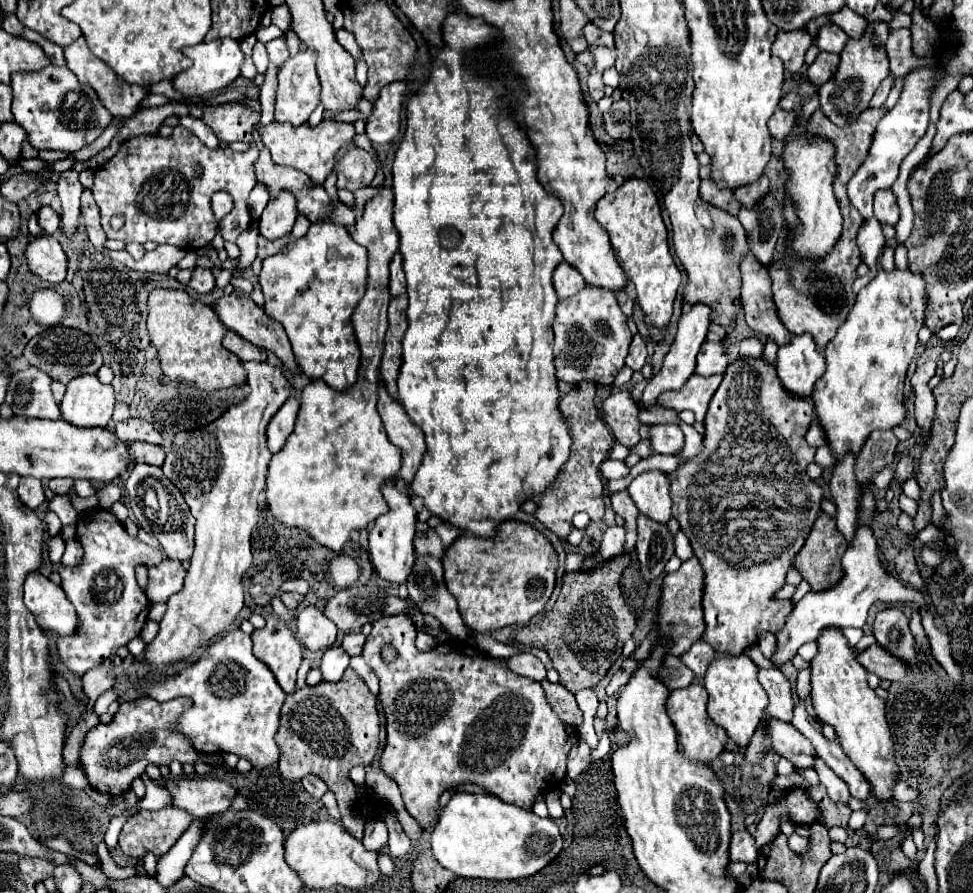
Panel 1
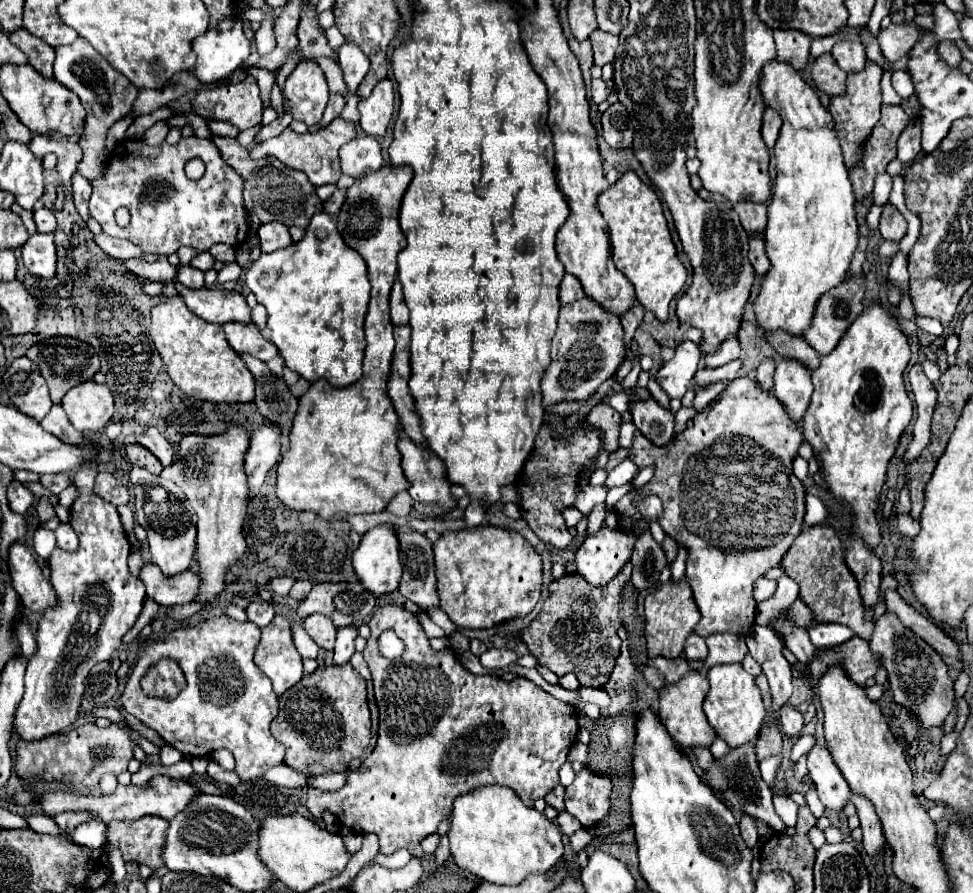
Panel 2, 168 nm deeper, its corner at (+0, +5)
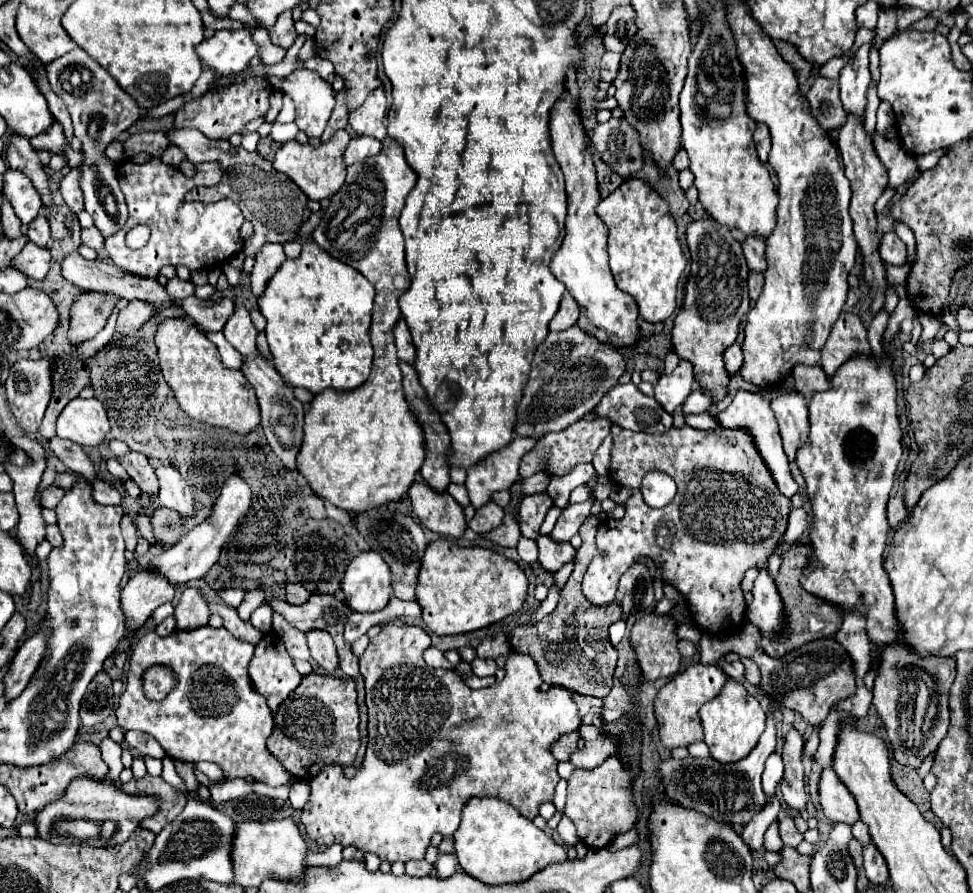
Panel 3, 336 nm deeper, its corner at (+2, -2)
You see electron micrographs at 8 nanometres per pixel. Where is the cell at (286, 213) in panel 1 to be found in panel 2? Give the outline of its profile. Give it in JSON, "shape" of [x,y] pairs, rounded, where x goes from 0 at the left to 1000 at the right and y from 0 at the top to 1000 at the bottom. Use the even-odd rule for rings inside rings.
{"shape":[[[288,249],[269,251],[265,255],[265,267],[267,267],[269,282],[282,282],[282,280],[288,280],[288,278],[294,278],[300,273],[296,255],[292,255],[292,251],[288,251]]]}

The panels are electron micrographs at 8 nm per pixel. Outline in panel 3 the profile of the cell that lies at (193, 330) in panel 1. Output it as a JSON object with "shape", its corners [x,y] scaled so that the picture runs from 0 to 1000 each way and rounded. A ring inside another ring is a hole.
{"shape":[[[171,357],[162,364],[160,386],[166,420],[193,467],[220,478],[232,478],[247,487],[255,487],[267,476],[267,456],[261,436],[249,415],[234,413],[226,404],[224,391],[208,371],[197,366],[191,357]]]}

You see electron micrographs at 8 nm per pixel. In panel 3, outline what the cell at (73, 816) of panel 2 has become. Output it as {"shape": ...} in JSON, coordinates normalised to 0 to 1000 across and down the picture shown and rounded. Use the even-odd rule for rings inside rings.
{"shape":[[[86,868],[76,872],[76,877],[68,881],[64,895],[49,899],[43,908],[39,908],[35,915],[35,922],[37,922],[41,940],[53,942],[53,944],[80,944],[78,937],[64,935],[64,931],[60,928],[60,922],[76,919],[76,917],[113,917],[119,922],[121,935],[123,935],[119,937],[119,946],[125,946],[144,926],[144,919],[158,913],[160,908],[162,908],[162,895],[154,890],[132,890],[111,872],[92,872]]]}

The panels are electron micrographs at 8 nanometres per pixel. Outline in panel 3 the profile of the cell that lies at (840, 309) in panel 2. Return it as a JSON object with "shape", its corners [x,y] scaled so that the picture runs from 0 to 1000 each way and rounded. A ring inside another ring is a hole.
{"shape":[[[863,351],[857,368],[845,391],[845,413],[849,420],[857,420],[872,402],[880,398],[894,398],[894,386],[890,380],[890,368],[882,353],[878,351]]]}

